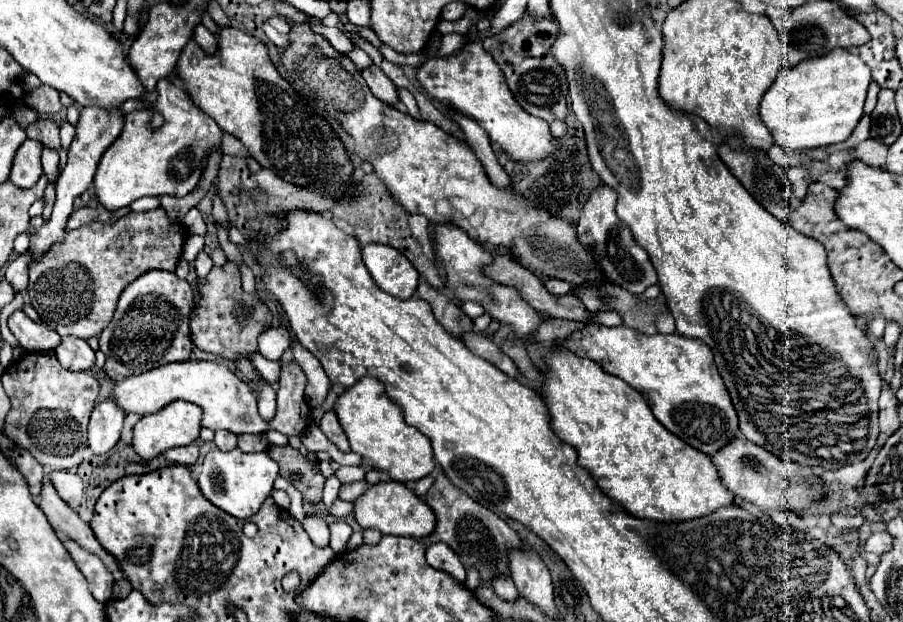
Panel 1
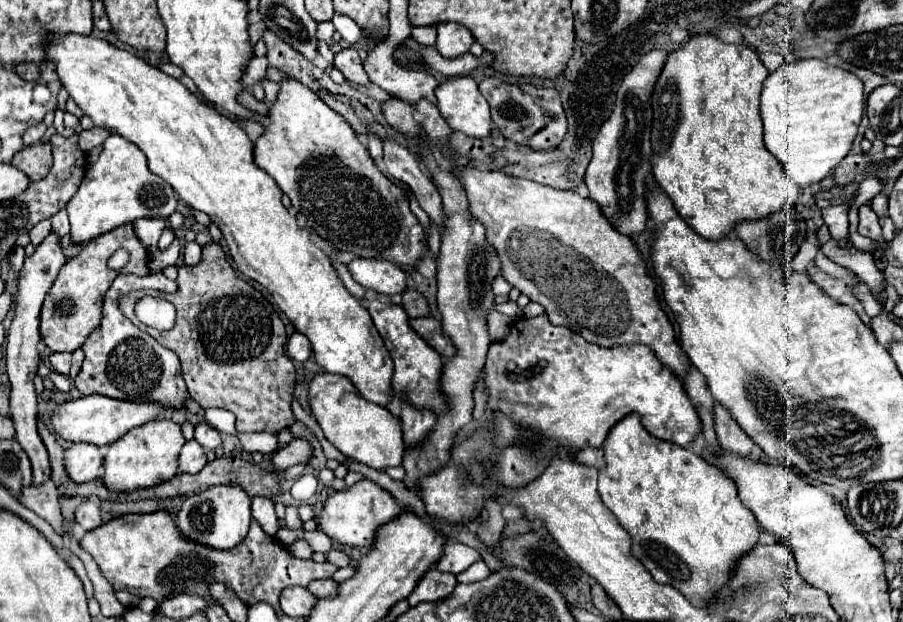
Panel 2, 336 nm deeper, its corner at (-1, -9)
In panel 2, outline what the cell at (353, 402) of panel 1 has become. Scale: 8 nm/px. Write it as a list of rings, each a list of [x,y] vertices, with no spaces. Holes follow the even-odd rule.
[[[318,373],[308,385],[308,403],[314,419],[324,431],[324,437],[346,457],[356,459],[374,469],[398,467],[402,463],[404,441],[400,421],[384,407],[358,397],[358,391],[344,375]]]

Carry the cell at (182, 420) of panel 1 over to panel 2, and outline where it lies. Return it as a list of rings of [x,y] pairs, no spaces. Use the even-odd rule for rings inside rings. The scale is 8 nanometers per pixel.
[[[170,419],[150,421],[140,427],[134,427],[108,447],[108,453],[104,455],[102,483],[110,491],[136,491],[170,481],[178,475],[178,453],[184,443],[186,439],[182,437],[180,425]]]

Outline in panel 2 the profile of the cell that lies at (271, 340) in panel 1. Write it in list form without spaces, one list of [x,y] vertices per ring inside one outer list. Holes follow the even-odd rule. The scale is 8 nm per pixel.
[[[294,333],[288,341],[288,355],[294,359],[294,361],[300,361],[304,363],[312,353],[312,347],[310,347],[310,341],[306,335],[302,333]]]

